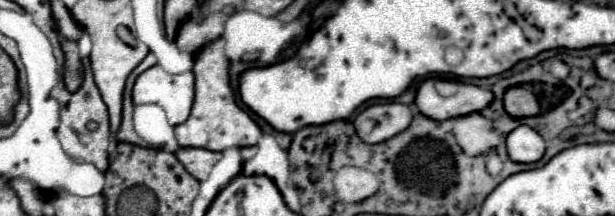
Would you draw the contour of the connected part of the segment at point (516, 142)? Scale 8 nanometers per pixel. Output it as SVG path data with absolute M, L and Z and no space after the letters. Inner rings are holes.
M524 124L508 134L506 146L508 146L508 156L514 162L524 162L524 164L538 162L546 150L544 138L536 130Z

